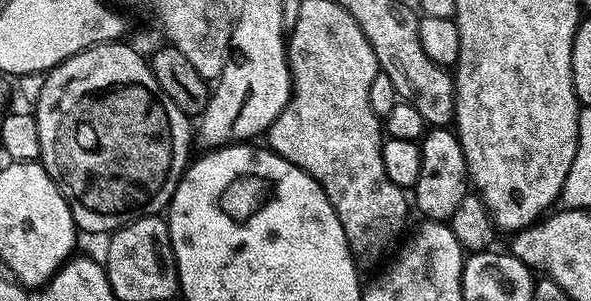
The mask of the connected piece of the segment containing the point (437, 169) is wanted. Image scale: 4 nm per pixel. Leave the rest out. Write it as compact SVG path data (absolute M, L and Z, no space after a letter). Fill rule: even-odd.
M433 126L426 131L421 145L421 165L419 166L419 178L417 184L411 190L411 200L422 212L425 220L447 222L459 202L463 202L465 196L470 195L471 181L465 155L461 149L461 143L457 140L456 131L449 126Z

